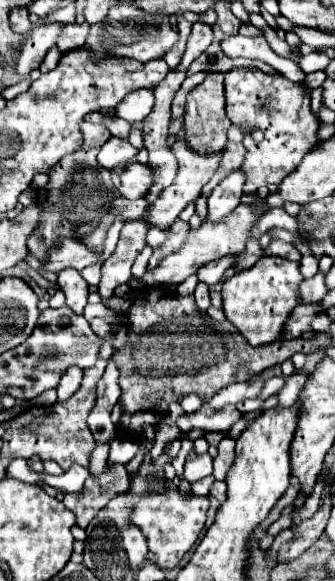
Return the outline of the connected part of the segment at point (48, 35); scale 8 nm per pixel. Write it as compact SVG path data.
M51 22L51 24L37 24L29 36L25 38L19 56L17 56L17 72L19 74L29 74L31 70L39 68L43 56L47 54L49 48L55 46L61 30L63 30L63 22Z

